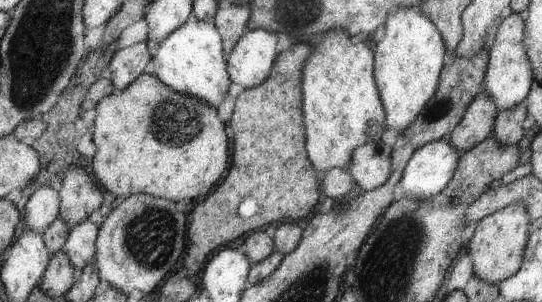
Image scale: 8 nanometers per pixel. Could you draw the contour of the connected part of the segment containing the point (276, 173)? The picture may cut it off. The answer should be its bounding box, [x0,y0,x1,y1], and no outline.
[181,40,319,277]

